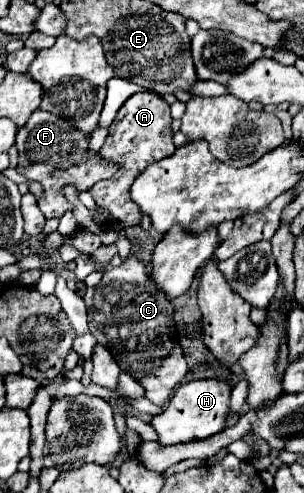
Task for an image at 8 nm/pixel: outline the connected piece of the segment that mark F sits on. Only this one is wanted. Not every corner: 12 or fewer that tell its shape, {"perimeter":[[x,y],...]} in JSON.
{"perimeter":[[37,109],[17,133],[17,171],[43,187],[47,219],[117,165],[89,151],[89,133]]}

